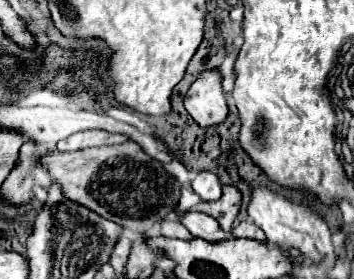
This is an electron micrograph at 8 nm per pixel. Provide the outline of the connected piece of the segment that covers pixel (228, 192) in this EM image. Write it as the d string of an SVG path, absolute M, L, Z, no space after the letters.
M222 186L222 198L218 202L200 202L196 204L196 210L202 210L218 220L220 228L228 234L232 230L232 224L240 212L242 194L236 186Z

